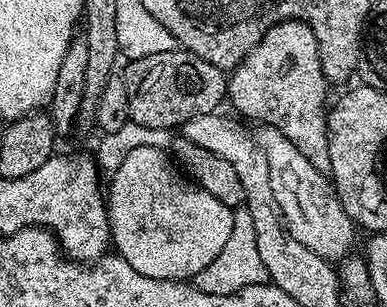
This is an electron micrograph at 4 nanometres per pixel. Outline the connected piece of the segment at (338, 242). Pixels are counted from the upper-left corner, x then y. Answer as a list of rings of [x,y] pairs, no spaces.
[[[262,125],[256,131],[257,147],[267,156],[267,166],[271,171],[271,192],[275,195],[275,204],[279,204],[281,217],[295,240],[311,252],[326,260],[341,260],[353,246],[355,223],[347,216],[343,204],[337,199],[333,183],[299,148],[275,127]]]

